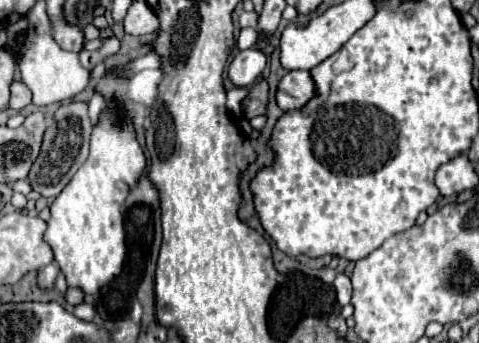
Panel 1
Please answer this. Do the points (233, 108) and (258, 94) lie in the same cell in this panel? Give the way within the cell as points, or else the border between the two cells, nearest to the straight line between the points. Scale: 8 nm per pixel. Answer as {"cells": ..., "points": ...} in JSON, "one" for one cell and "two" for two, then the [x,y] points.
{"cells":"two","points":[[243,117],[242,102],[246,99],[246,96],[248,95],[248,89]]}

